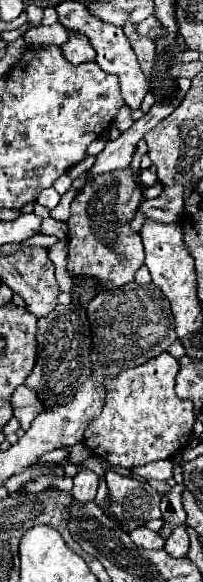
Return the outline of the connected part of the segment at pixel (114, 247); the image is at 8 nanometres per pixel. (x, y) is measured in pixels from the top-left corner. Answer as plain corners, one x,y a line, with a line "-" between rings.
130,167
104,173
92,183
86,183
82,193
74,197
72,215
68,219
68,269
76,275
96,277
106,289
132,281
134,273
144,263
144,245
138,233
130,231
128,221
136,215
142,199
142,191

